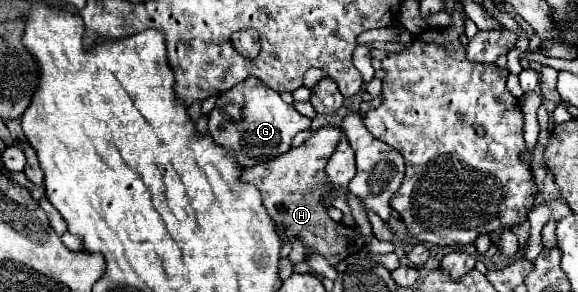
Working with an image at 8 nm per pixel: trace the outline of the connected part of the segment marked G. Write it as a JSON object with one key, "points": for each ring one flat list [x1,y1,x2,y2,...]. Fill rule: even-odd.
{"points":[[247,80,245,84,237,84,229,92,221,94,209,114,211,138,221,148,235,150,235,160,243,168,251,168,285,154,291,148,295,134,309,128,311,118,301,116,291,104,285,104,275,90,259,84,257,80]]}

